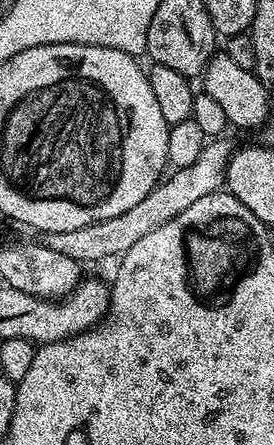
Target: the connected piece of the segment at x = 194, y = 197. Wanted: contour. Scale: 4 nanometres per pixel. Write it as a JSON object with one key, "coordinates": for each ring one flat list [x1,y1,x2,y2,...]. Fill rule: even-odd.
{"coordinates":[[212,139,207,142,198,155,198,160,190,163,190,167,182,167,175,170,171,175,165,176,146,195,146,199,130,211,122,211,122,215,114,215,114,219,102,219,93,225,86,227,76,227,74,231,54,231,45,233,42,237,42,243,50,247,50,251,58,251,66,255,69,259,74,259,81,263,87,261,108,261,123,257,138,239,143,239,145,235,150,235,150,231,155,231,157,227,162,227,162,223,170,223,174,215,182,215,186,207,191,207,193,203,198,203,205,195,221,192,225,188,228,175,228,163,232,160,234,146,228,142,228,139]]}

